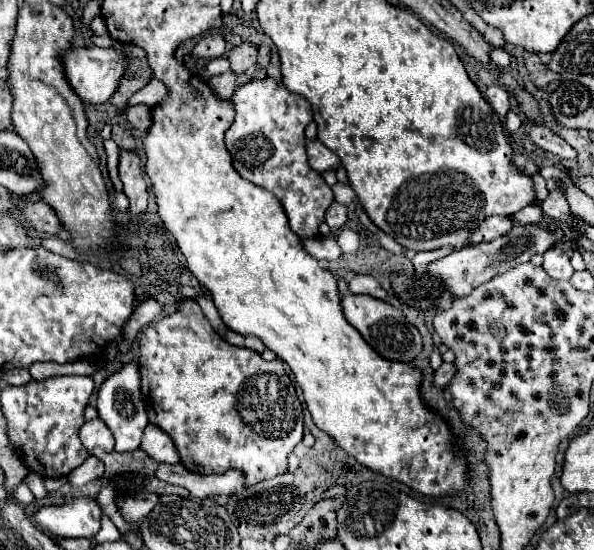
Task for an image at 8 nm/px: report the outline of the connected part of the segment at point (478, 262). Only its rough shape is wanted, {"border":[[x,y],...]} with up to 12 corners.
{"border":[[561,229],[511,233],[453,251],[425,267],[445,291],[471,289],[545,253]]}

